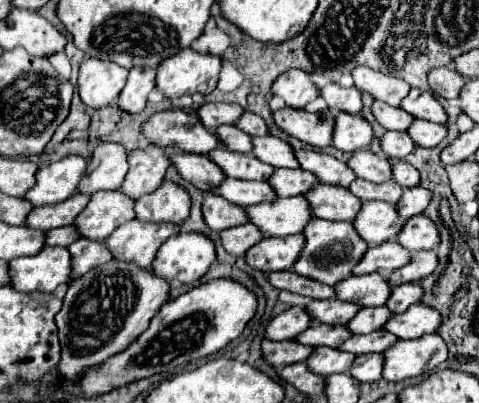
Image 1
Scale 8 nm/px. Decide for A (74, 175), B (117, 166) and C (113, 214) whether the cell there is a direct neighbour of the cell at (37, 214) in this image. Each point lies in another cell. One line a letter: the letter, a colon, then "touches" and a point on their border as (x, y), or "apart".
A: touches (55, 203)
B: touches (83, 194)
C: touches (80, 211)

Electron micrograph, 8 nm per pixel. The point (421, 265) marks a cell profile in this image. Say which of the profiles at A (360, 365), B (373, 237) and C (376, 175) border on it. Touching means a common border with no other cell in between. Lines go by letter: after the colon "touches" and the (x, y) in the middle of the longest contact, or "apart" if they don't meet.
A: apart
B: apart
C: apart

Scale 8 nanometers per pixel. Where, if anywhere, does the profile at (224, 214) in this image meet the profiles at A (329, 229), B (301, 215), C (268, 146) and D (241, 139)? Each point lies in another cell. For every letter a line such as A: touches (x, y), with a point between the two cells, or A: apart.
A: apart
B: touches (245, 215)
C: apart
D: apart

